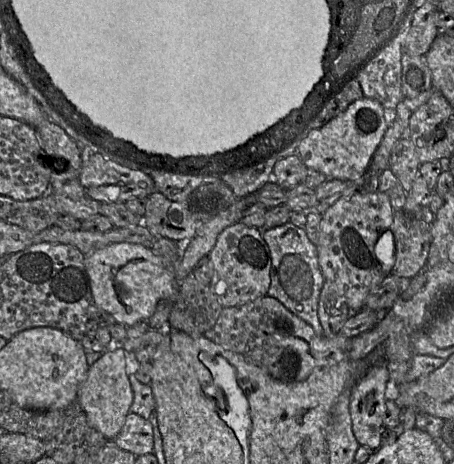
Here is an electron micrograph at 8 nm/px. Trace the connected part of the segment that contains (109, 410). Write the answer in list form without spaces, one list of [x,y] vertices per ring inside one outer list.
[[[113,343],[111,347],[106,347],[101,357],[89,367],[77,397],[90,426],[108,441],[112,441],[121,431],[134,397],[126,372],[126,351],[118,344],[121,343]]]

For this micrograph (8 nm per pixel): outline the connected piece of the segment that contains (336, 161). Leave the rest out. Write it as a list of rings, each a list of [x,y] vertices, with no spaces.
[[[363,97],[330,120],[321,128],[311,131],[300,143],[298,157],[307,168],[322,173],[327,179],[359,181],[368,170],[372,157],[390,124],[390,113],[376,100]]]

